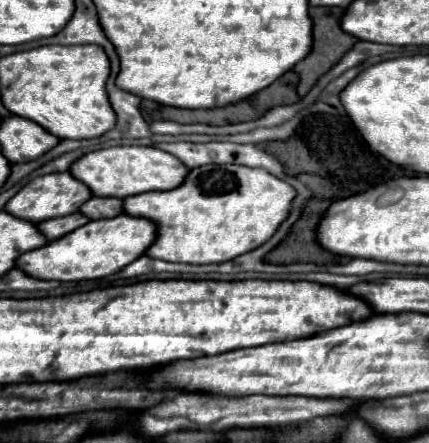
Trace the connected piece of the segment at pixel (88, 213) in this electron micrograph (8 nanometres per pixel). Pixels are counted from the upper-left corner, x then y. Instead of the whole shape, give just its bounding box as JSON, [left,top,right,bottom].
[79,197,123,219]

